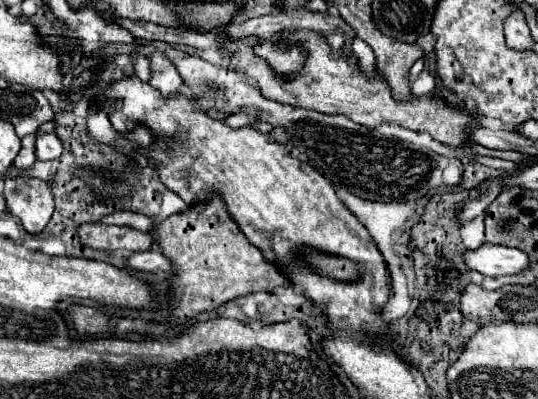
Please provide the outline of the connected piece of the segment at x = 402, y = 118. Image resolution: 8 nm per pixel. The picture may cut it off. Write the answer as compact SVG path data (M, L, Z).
M296 30L296 32L290 32L288 36L294 40L300 40L304 44L304 48L308 50L308 58L306 58L302 72L290 84L284 84L282 80L278 80L276 74L270 70L270 66L264 64L264 60L254 56L252 44L256 42L256 38L242 38L238 42L230 42L224 50L226 52L234 52L234 50L242 52L240 70L246 72L248 76L254 76L258 80L260 92L270 100L308 108L308 110L316 110L322 114L342 114L342 116L348 116L350 120L354 120L358 124L368 126L368 128L376 128L384 122L398 122L398 124L412 128L412 130L424 130L434 140L438 140L442 144L448 144L448 146L460 146L462 144L462 140L466 136L464 130L472 120L466 112L460 112L460 110L448 106L446 102L442 102L440 98L434 98L434 96L430 96L430 98L428 96L424 96L424 98L412 96L410 102L398 102L392 98L390 86L386 84L386 80L380 74L376 78L368 80L358 70L354 56L346 56L342 50L330 52L328 44L322 40L322 36L318 32Z

